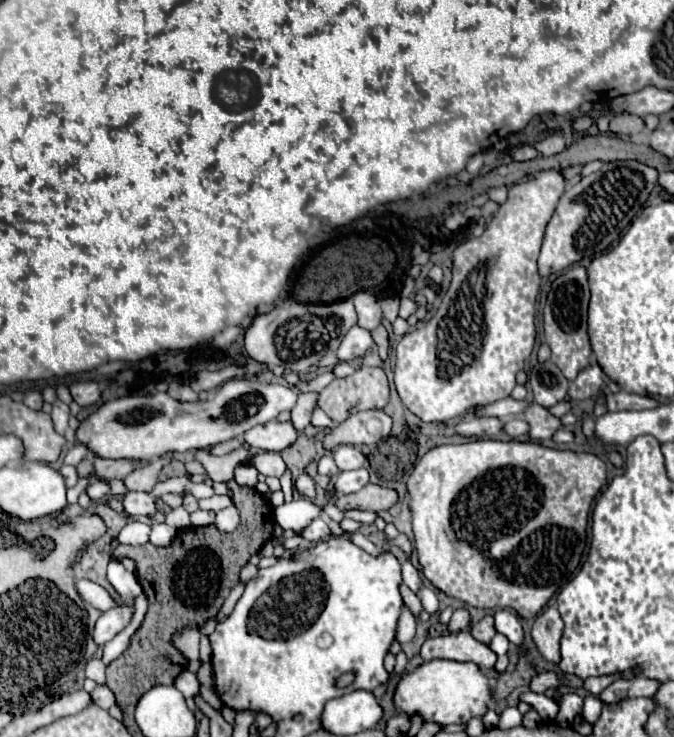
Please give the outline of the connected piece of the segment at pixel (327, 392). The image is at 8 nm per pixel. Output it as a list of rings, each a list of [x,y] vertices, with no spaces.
[[[361,366],[357,368],[351,376],[333,380],[321,394],[319,394],[319,408],[337,424],[345,422],[351,414],[361,412],[361,410],[371,410],[371,408],[385,408],[389,400],[389,382],[387,374],[381,366]]]

